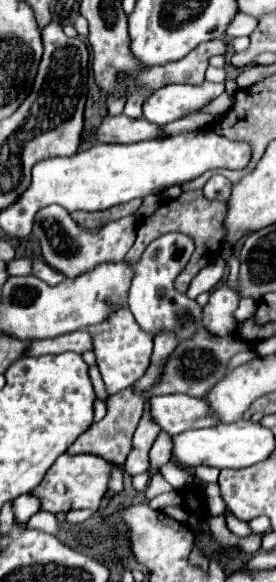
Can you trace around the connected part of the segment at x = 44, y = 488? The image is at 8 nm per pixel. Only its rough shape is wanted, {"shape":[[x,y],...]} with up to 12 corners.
{"shape":[[60,455],[32,491],[50,513],[100,509],[114,465]]}

